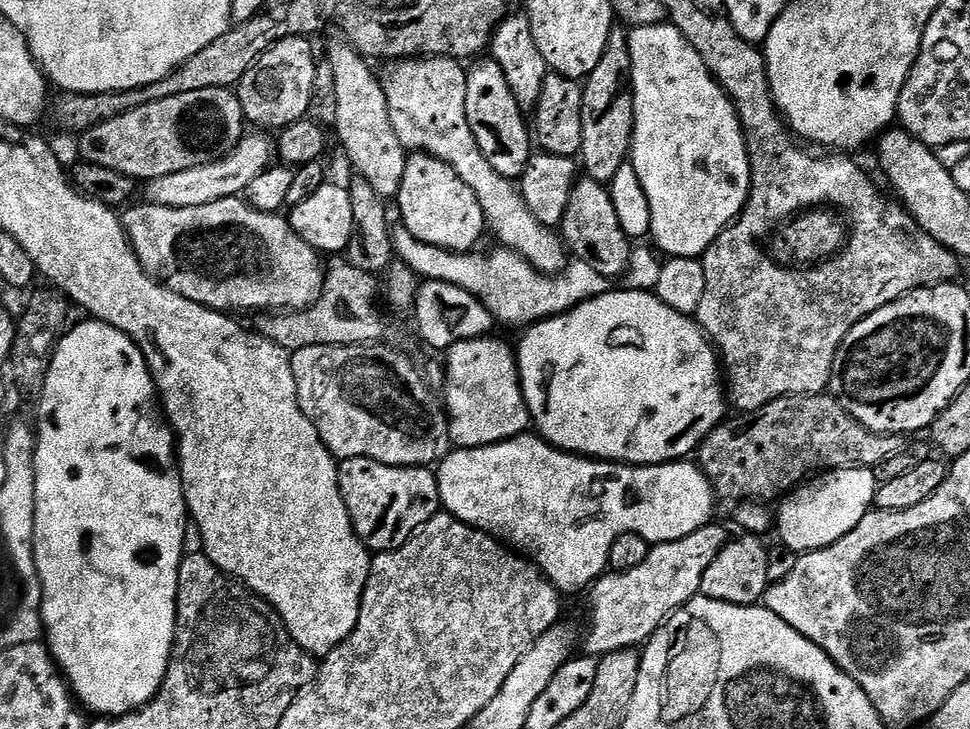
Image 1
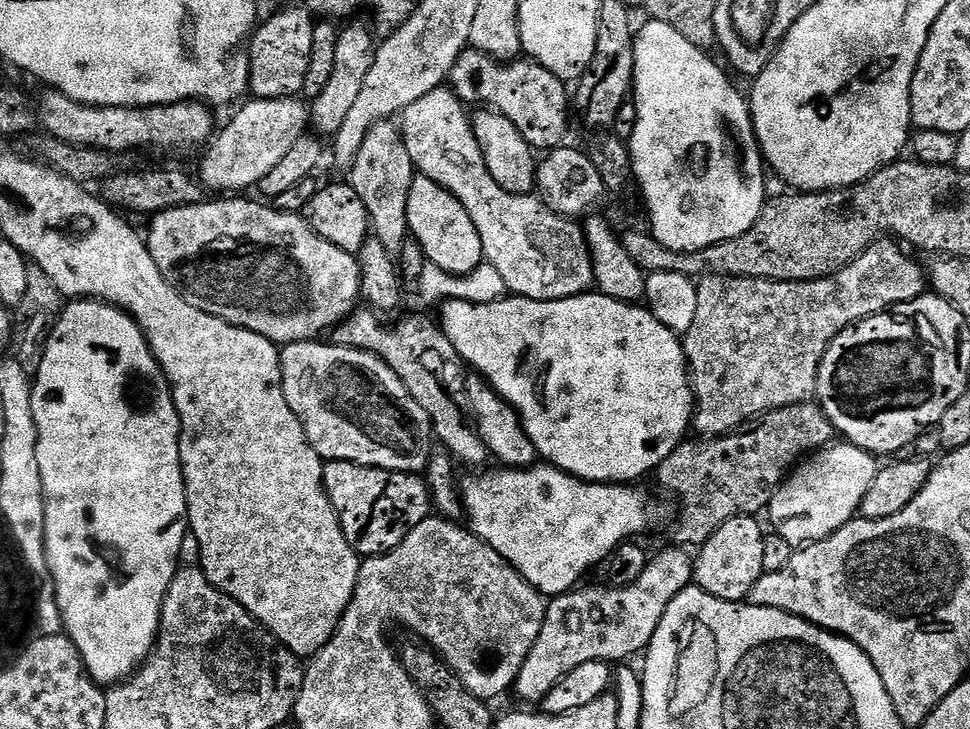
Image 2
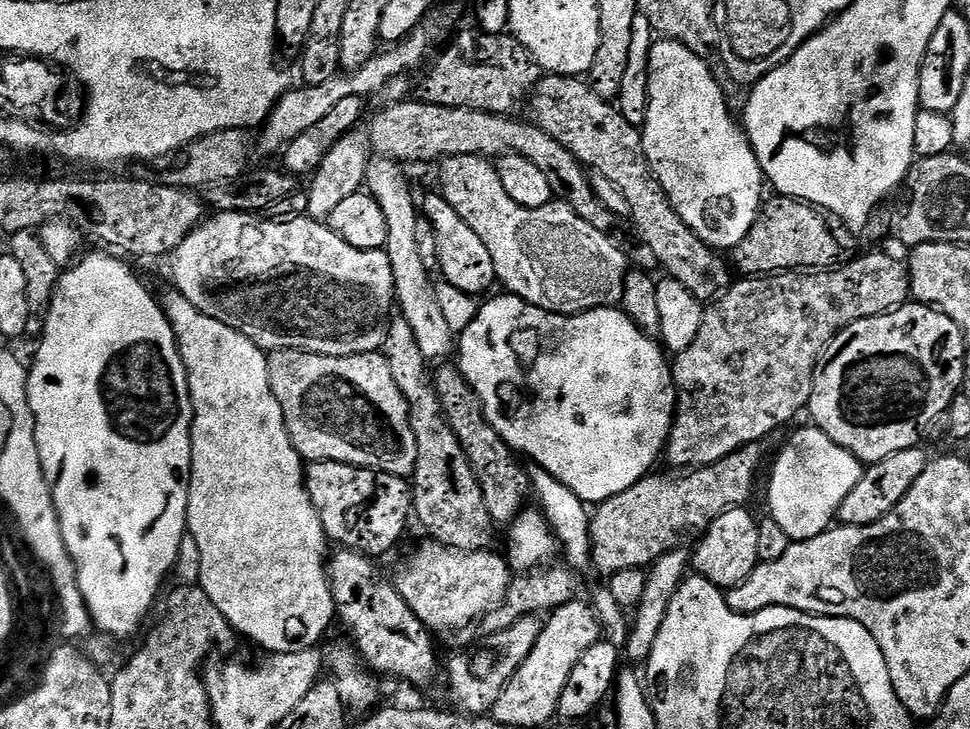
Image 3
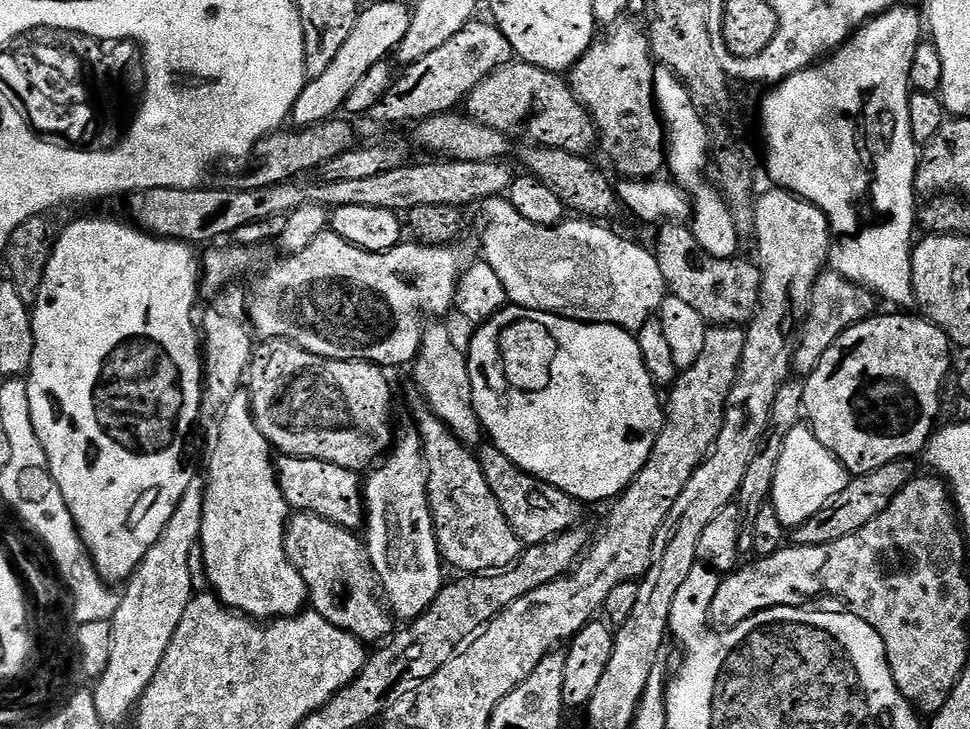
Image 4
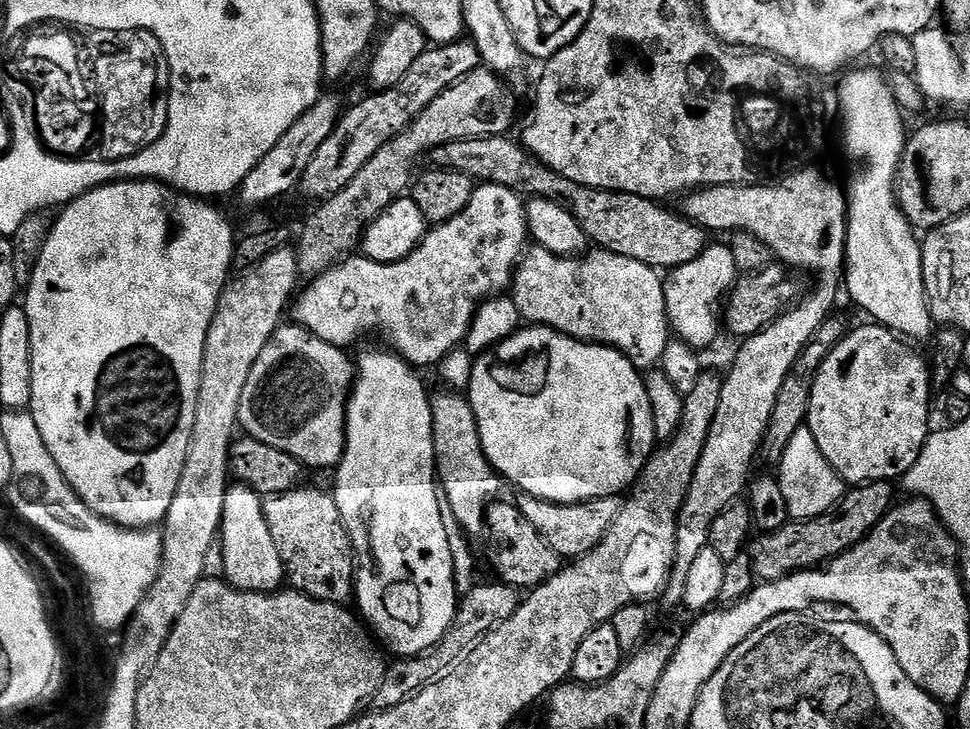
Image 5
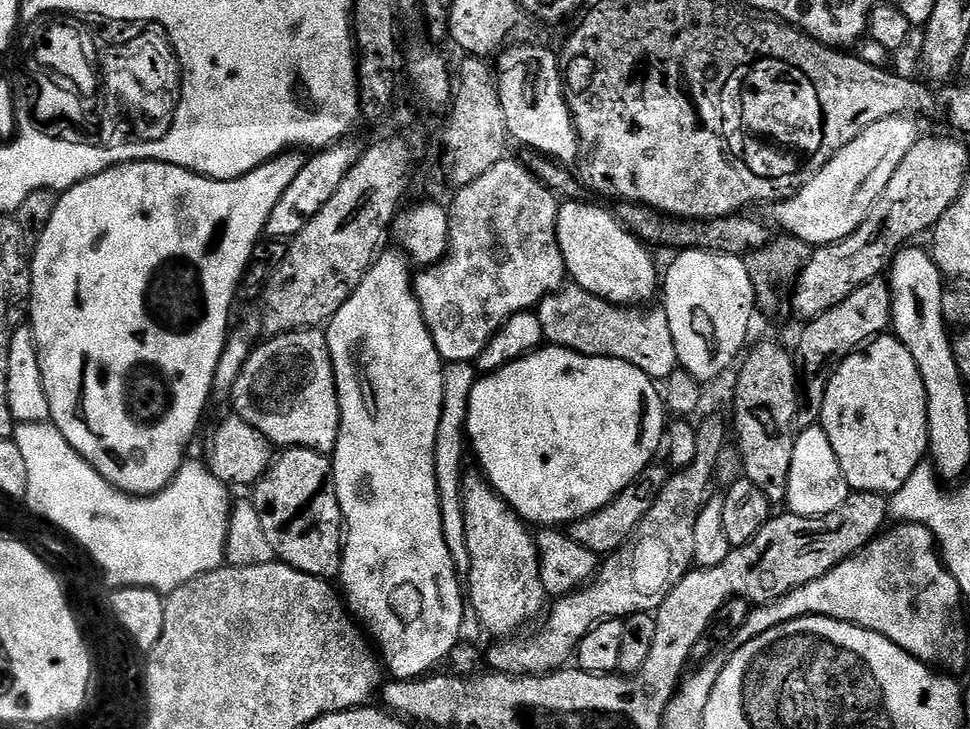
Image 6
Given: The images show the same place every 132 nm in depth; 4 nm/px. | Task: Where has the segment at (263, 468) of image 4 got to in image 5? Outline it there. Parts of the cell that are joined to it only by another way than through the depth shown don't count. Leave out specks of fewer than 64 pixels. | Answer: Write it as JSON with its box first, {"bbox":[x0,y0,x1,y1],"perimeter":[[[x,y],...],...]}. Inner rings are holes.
{"bbox":[218,487,285,592],"perimeter":[[[229,487],[221,510],[218,552],[224,559],[223,579],[243,592],[275,592],[285,583],[284,564],[270,538],[261,497],[251,488]]]}

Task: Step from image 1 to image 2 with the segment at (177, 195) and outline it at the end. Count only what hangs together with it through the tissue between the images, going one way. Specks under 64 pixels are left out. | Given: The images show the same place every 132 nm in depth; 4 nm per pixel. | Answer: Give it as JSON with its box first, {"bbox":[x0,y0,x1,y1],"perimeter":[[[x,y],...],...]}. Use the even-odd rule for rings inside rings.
{"bbox":[198,97,310,194],"perimeter":[[[295,97],[282,99],[251,99],[232,116],[224,129],[215,133],[214,139],[203,153],[198,179],[205,189],[216,194],[236,194],[239,188],[255,189],[270,169],[305,135],[310,124],[307,105]]]}

